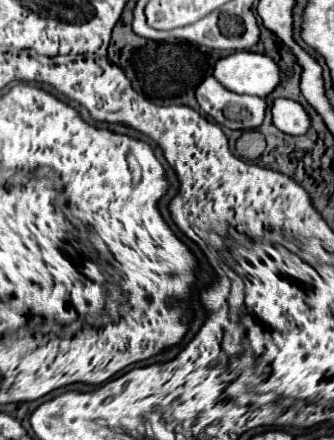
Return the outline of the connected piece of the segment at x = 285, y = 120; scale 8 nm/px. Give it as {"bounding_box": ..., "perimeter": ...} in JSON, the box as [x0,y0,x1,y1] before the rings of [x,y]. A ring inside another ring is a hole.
{"bounding_box":[272,99,310,135],"perimeter":[[[276,99],[272,105],[272,123],[286,135],[302,135],[310,127],[308,113],[292,99]]]}

